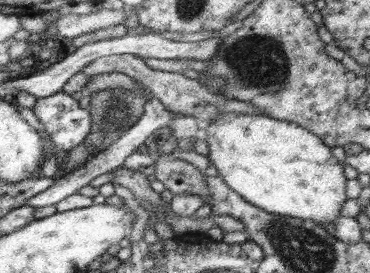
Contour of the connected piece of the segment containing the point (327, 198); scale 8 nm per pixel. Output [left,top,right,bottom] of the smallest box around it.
[206,113,346,226]

